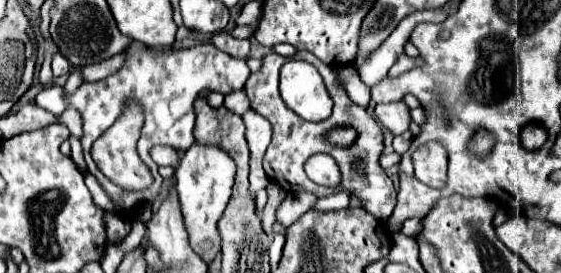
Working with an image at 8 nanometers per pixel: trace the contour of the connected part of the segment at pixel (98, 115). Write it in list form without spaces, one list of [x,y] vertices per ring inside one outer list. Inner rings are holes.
[[[196,45],[190,49],[182,51],[164,51],[164,53],[154,53],[154,49],[138,49],[132,51],[126,65],[114,73],[112,77],[106,77],[104,81],[96,83],[82,83],[74,93],[66,93],[62,85],[52,85],[42,89],[36,95],[38,107],[50,111],[50,113],[64,113],[66,107],[74,107],[82,115],[84,123],[84,135],[82,135],[82,149],[84,149],[84,161],[88,165],[88,171],[98,179],[106,195],[118,205],[118,211],[124,215],[134,215],[138,211],[138,205],[144,203],[154,203],[158,199],[160,187],[162,187],[162,177],[158,173],[158,165],[150,157],[150,149],[154,145],[168,145],[174,147],[176,151],[186,151],[196,139],[194,139],[194,101],[196,97],[204,91],[218,91],[222,95],[228,95],[234,89],[244,87],[244,83],[250,77],[250,69],[246,61],[234,59],[228,53],[216,49],[214,45]],[[136,103],[142,113],[144,113],[144,127],[142,127],[142,137],[138,141],[138,153],[142,161],[150,167],[154,175],[154,185],[150,185],[144,191],[138,193],[128,193],[108,181],[96,167],[96,163],[90,157],[90,147],[92,143],[116,123],[116,119],[124,113],[124,109]]]

